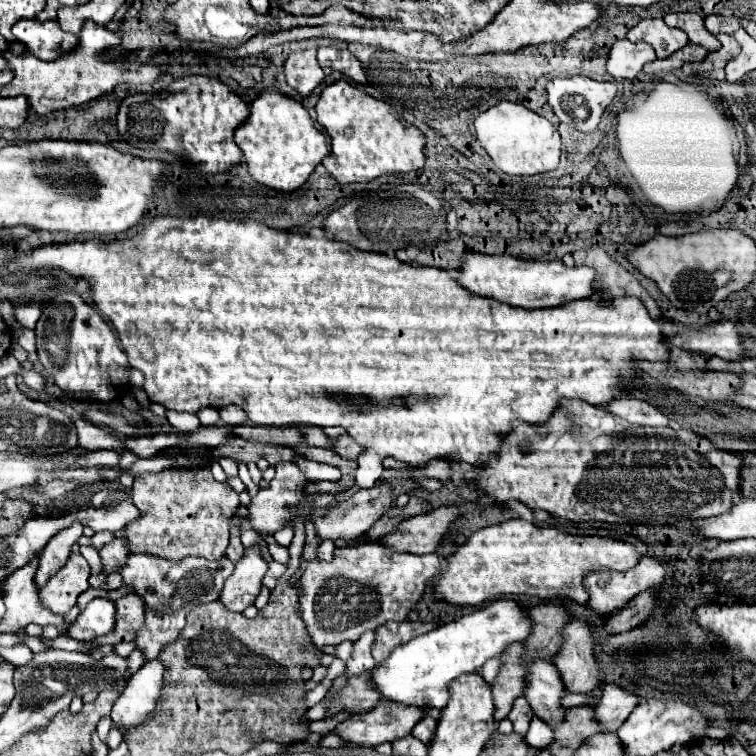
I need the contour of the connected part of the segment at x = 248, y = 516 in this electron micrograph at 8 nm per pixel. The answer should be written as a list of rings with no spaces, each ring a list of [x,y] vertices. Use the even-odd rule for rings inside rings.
[[[287,462],[283,466],[277,466],[277,474],[271,480],[269,488],[261,488],[257,492],[257,496],[253,496],[249,504],[245,504],[245,512],[243,514],[237,514],[231,520],[231,524],[239,528],[243,520],[249,520],[251,522],[251,528],[255,532],[259,532],[259,534],[275,534],[279,528],[283,528],[289,522],[289,518],[291,518],[289,506],[297,506],[299,512],[301,512],[301,510],[305,510],[309,506],[313,506],[313,508],[325,508],[325,506],[329,506],[329,504],[333,504],[337,500],[335,494],[313,494],[313,500],[307,500],[307,494],[303,492],[303,486],[305,484],[307,484],[307,480],[305,480],[303,472],[295,464],[289,464]]]

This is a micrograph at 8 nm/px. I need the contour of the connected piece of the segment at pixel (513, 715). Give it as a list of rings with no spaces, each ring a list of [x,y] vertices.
[[[519,696],[513,704],[513,710],[509,712],[509,720],[513,722],[513,728],[517,734],[525,736],[527,730],[529,730],[529,724],[533,720],[533,712],[531,712],[531,706],[527,704],[525,696]]]

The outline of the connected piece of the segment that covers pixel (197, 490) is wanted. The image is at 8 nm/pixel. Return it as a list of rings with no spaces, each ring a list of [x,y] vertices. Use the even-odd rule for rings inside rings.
[[[165,470],[159,474],[141,474],[131,488],[131,502],[139,508],[139,518],[125,526],[129,554],[151,552],[167,560],[203,556],[221,560],[229,546],[229,518],[239,508],[239,494],[213,478],[205,470]]]

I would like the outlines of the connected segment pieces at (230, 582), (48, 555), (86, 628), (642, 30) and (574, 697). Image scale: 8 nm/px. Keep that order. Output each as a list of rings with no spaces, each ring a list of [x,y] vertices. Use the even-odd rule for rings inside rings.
[[[247,548],[245,556],[237,562],[235,572],[225,580],[219,600],[231,612],[243,612],[251,606],[261,590],[261,580],[267,572],[267,560],[259,554],[259,548]]]
[[[73,524],[71,528],[61,530],[59,534],[55,534],[49,544],[45,546],[37,572],[35,572],[35,584],[41,590],[43,584],[47,584],[47,580],[51,576],[55,576],[59,572],[59,568],[63,568],[63,564],[67,562],[67,556],[71,552],[71,546],[77,542],[77,538],[83,534],[83,526],[81,524]]]
[[[107,596],[93,598],[87,608],[77,616],[67,636],[75,640],[91,640],[95,636],[109,634],[115,628],[115,602]]]
[[[651,18],[641,20],[637,26],[633,26],[627,32],[627,38],[631,42],[647,42],[655,48],[657,58],[667,58],[679,48],[685,48],[689,44],[689,38],[685,32],[677,28],[669,28],[663,18]]]
[[[565,694],[565,696],[561,698],[559,706],[561,706],[561,708],[565,708],[565,710],[569,710],[569,708],[573,708],[573,706],[583,704],[587,698],[589,698],[587,694]]]

